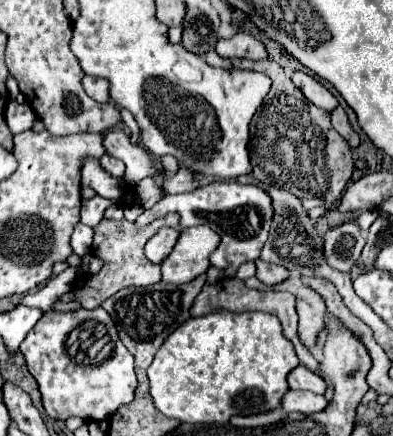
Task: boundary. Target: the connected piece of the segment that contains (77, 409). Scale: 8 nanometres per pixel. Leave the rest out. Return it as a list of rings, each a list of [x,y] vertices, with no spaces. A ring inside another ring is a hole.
[[[103,308],[95,310],[75,310],[75,312],[47,312],[39,318],[39,322],[29,330],[25,340],[21,342],[21,352],[25,356],[27,368],[31,376],[39,384],[41,400],[45,412],[55,420],[67,420],[69,416],[79,416],[83,420],[103,420],[117,412],[119,406],[133,402],[133,394],[137,388],[137,376],[133,366],[131,352],[117,338],[117,330],[113,320]],[[87,320],[95,320],[111,332],[111,340],[115,342],[115,350],[111,354],[111,366],[79,366],[67,354],[67,338],[71,330],[81,326]]]

